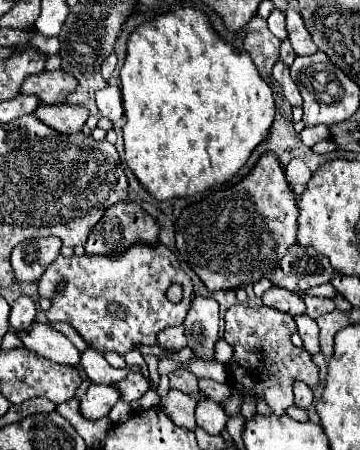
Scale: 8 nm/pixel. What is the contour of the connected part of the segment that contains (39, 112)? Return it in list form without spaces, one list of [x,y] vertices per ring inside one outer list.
[[[39,105],[33,115],[45,125],[53,127],[59,133],[79,133],[89,117],[89,109],[83,105]]]

